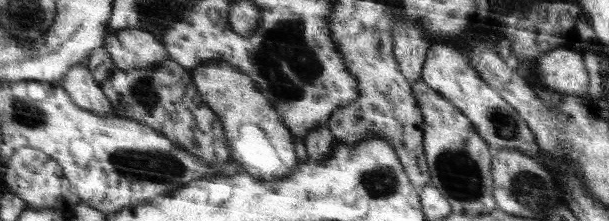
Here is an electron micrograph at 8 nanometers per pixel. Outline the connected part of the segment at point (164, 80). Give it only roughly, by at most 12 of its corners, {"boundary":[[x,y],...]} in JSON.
{"boundary":[[163,60],[113,67],[116,115],[159,130],[206,165],[229,161],[192,74]]}

